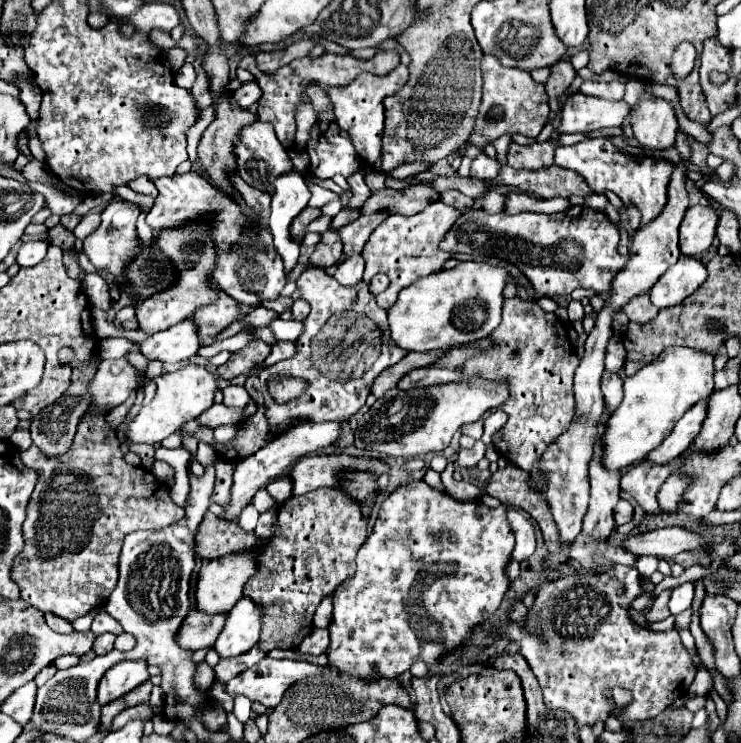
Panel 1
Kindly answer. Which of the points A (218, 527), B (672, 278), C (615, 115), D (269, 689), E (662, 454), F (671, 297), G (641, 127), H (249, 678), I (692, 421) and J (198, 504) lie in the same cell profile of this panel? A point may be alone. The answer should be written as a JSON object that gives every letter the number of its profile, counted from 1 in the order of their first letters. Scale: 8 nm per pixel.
{"A":1,"B":2,"C":3,"D":4,"E":5,"F":2,"G":6,"H":4,"I":5,"J":7}

